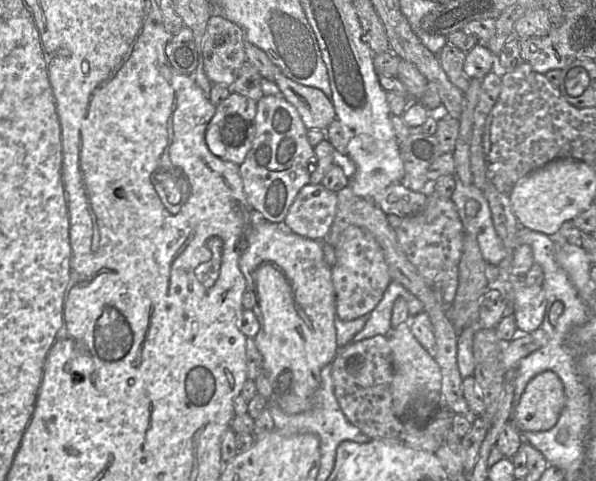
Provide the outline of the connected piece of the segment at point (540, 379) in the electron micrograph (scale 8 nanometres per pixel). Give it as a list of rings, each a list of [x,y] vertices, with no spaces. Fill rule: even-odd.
[[[550,370],[536,373],[513,407],[511,419],[521,433],[552,428],[565,403],[563,384]]]

